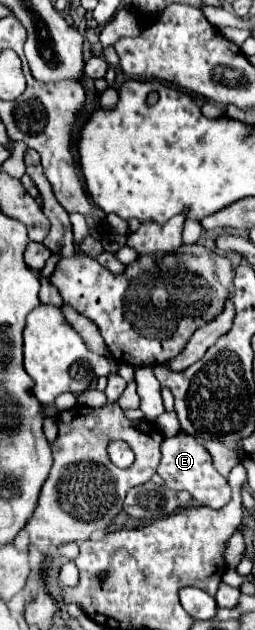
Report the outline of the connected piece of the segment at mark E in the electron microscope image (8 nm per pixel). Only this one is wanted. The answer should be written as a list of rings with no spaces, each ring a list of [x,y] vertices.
[[[181,431],[175,437],[163,439],[161,455],[163,457],[157,467],[157,473],[161,475],[161,479],[169,489],[185,489],[193,495],[193,499],[211,509],[221,509],[225,503],[231,501],[231,487],[227,479],[217,473],[217,469],[211,463],[211,455],[195,437]]]

